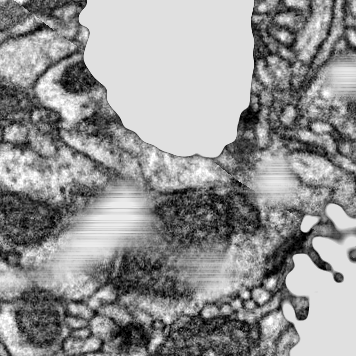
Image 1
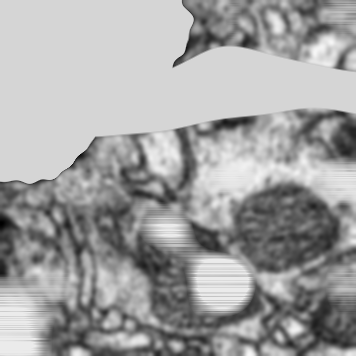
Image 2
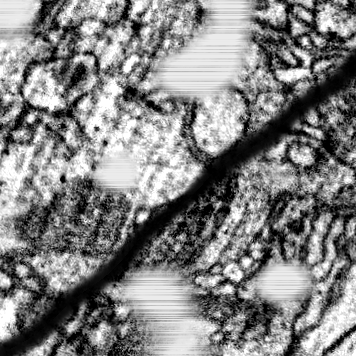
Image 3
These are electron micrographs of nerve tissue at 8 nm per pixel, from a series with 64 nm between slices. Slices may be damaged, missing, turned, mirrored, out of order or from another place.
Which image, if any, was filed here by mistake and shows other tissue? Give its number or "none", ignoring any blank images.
none

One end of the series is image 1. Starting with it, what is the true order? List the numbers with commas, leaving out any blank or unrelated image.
1, 3, 2

